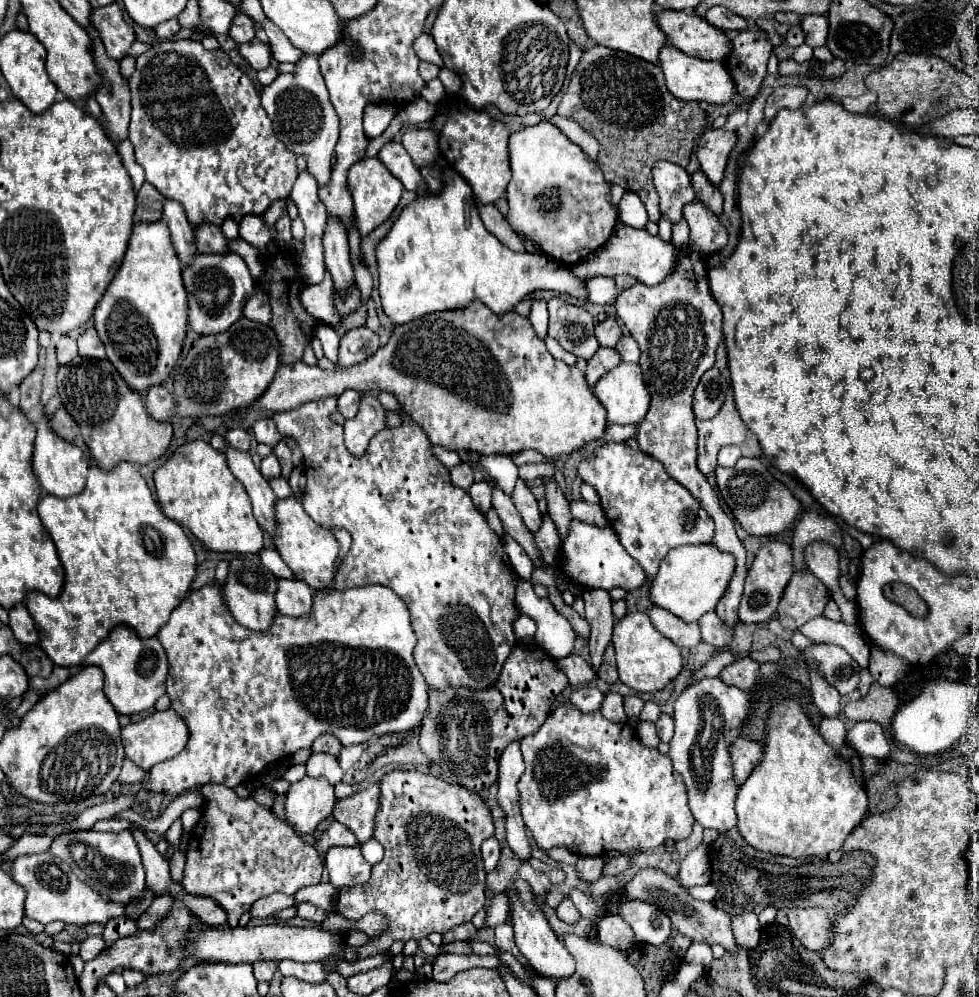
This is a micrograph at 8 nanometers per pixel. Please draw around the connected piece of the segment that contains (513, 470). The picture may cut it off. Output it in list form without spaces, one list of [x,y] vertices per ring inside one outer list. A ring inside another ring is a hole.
[[[490,454],[490,456],[480,456],[480,464],[484,470],[490,474],[490,478],[506,492],[510,494],[514,490],[514,482],[518,478],[518,466],[512,462],[510,456],[506,454]]]

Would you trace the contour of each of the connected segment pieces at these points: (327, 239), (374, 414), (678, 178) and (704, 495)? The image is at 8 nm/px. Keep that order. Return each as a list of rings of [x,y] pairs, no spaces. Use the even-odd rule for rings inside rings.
[[[328,216],[324,226],[324,258],[336,288],[342,288],[342,290],[348,288],[354,280],[354,272],[350,264],[348,234],[342,220],[334,216]]]
[[[362,396],[358,414],[352,420],[344,422],[344,440],[348,452],[352,452],[352,456],[364,456],[370,438],[384,428],[384,408],[378,398]]]
[[[656,162],[652,168],[654,188],[660,196],[660,212],[672,224],[682,220],[682,206],[694,200],[690,176],[672,162]]]
[[[682,252],[678,258],[676,270],[658,286],[646,288],[636,282],[632,288],[622,292],[616,298],[616,314],[636,338],[642,358],[640,368],[644,374],[644,382],[650,390],[652,402],[644,420],[638,424],[638,446],[642,452],[650,454],[658,462],[664,464],[666,472],[686,486],[692,496],[700,502],[700,506],[712,516],[716,524],[714,544],[736,556],[736,574],[716,606],[718,618],[734,630],[738,620],[738,606],[746,578],[746,548],[734,532],[732,520],[724,514],[718,504],[718,498],[708,484],[706,476],[696,468],[696,452],[698,452],[698,434],[692,414],[692,394],[700,380],[700,376],[714,366],[716,346],[722,340],[722,312],[716,300],[708,290],[708,268],[704,262],[706,256],[698,256],[694,252]]]

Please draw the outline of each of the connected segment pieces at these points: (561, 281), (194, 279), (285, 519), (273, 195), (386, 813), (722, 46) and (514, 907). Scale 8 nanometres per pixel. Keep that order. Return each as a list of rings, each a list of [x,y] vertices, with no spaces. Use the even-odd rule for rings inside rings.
[[[452,168],[442,170],[442,190],[438,194],[424,194],[412,200],[398,216],[390,232],[376,244],[376,264],[378,264],[378,292],[382,300],[384,314],[392,320],[392,324],[406,324],[414,318],[420,318],[428,312],[464,308],[470,300],[482,300],[492,312],[508,312],[522,298],[532,294],[534,290],[549,289],[556,292],[572,294],[580,300],[586,298],[584,280],[572,276],[572,272],[550,260],[546,254],[516,254],[508,250],[496,236],[492,236],[478,214],[472,190],[468,182],[456,174]]]
[[[234,252],[194,254],[192,264],[182,268],[182,280],[188,292],[188,324],[196,334],[228,330],[242,316],[242,308],[254,292],[254,280],[246,262]]]
[[[294,496],[276,500],[274,510],[276,510],[274,544],[276,544],[276,550],[280,552],[282,560],[294,572],[294,578],[296,580],[304,580],[314,590],[330,588],[332,580],[334,580],[334,564],[336,564],[338,552],[340,552],[340,544],[338,544],[336,536],[330,530],[326,530],[320,524],[316,524],[304,512],[302,504]]]
[[[164,40],[150,48],[150,52],[136,58],[136,72],[130,78],[130,92],[132,92],[132,120],[130,120],[130,142],[134,144],[136,162],[146,172],[146,182],[150,182],[162,196],[168,196],[184,206],[184,212],[192,224],[212,222],[222,224],[226,216],[232,216],[236,222],[242,220],[244,214],[264,214],[264,210],[274,202],[290,196],[292,184],[298,178],[296,172],[296,156],[286,150],[284,144],[276,138],[272,130],[272,120],[266,116],[264,108],[260,106],[260,94],[256,92],[252,80],[236,68],[224,50],[204,50],[198,40]]]
[[[392,770],[380,780],[380,808],[376,812],[374,840],[384,846],[384,858],[372,866],[372,876],[368,884],[356,884],[354,888],[340,888],[336,900],[336,914],[346,920],[362,920],[370,912],[380,912],[388,920],[388,928],[378,936],[370,938],[368,944],[356,948],[358,958],[376,956],[388,952],[394,940],[426,938],[430,932],[446,934],[458,924],[466,924],[472,916],[484,908],[486,896],[486,872],[482,866],[480,844],[494,834],[494,824],[490,810],[478,794],[468,792],[460,784],[450,784],[442,778],[422,772],[402,772]]]
[[[660,10],[656,22],[668,42],[690,56],[702,60],[724,60],[728,56],[730,38],[692,12]]]
[[[522,878],[516,880],[508,892],[508,900],[510,900],[510,918],[512,918],[512,926],[514,926],[514,934],[516,934],[516,946],[524,954],[528,964],[538,974],[550,976],[554,980],[570,976],[574,972],[574,958],[570,956],[570,952],[564,948],[564,944],[558,940],[558,936],[550,928],[546,916],[542,914],[540,906],[536,904],[536,894],[532,892],[532,886]]]

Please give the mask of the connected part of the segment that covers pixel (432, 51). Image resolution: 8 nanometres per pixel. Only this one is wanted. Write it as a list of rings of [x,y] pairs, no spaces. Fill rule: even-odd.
[[[420,36],[416,42],[414,42],[414,52],[416,56],[422,60],[422,62],[430,62],[430,64],[436,64],[438,68],[442,68],[442,58],[436,50],[436,44],[434,44],[434,38],[432,36]]]

